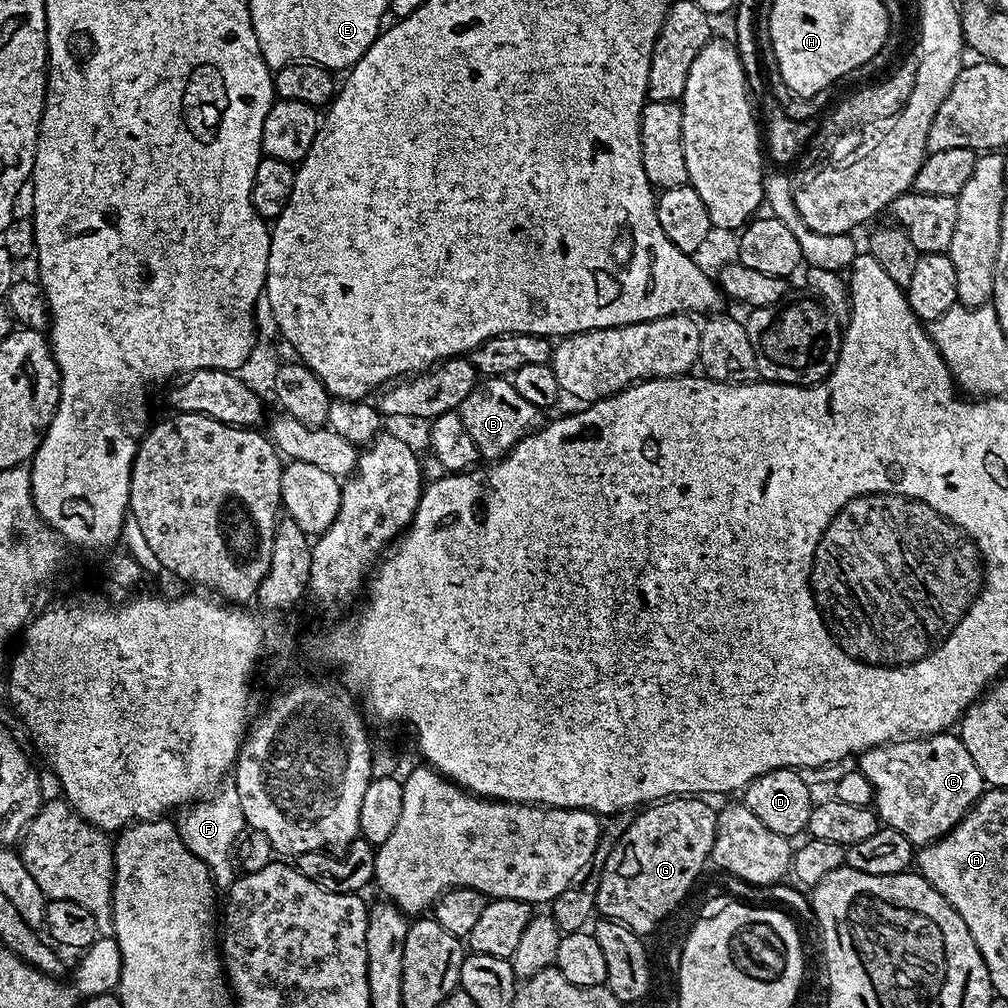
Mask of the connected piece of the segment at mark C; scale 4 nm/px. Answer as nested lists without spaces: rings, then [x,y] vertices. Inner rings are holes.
[[[937,734],[927,737],[928,753],[924,756],[924,764],[896,764],[893,768],[867,769],[868,781],[874,789],[874,811],[887,827],[898,830],[898,834],[906,834],[913,846],[935,844],[947,832],[951,832],[977,800],[986,791],[984,775],[974,766],[974,758],[966,750],[966,746],[956,734]]]

